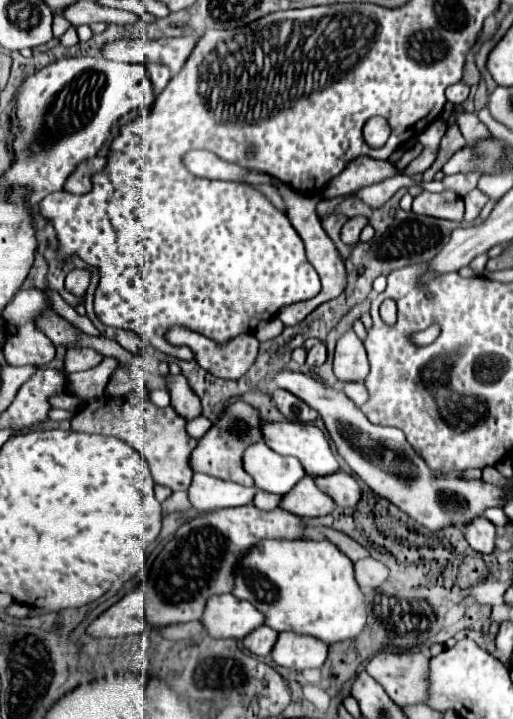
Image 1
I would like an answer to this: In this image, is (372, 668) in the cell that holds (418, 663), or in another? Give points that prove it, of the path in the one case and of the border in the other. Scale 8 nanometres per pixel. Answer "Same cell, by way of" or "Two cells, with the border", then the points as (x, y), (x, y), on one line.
Same cell, by way of (396, 672)

